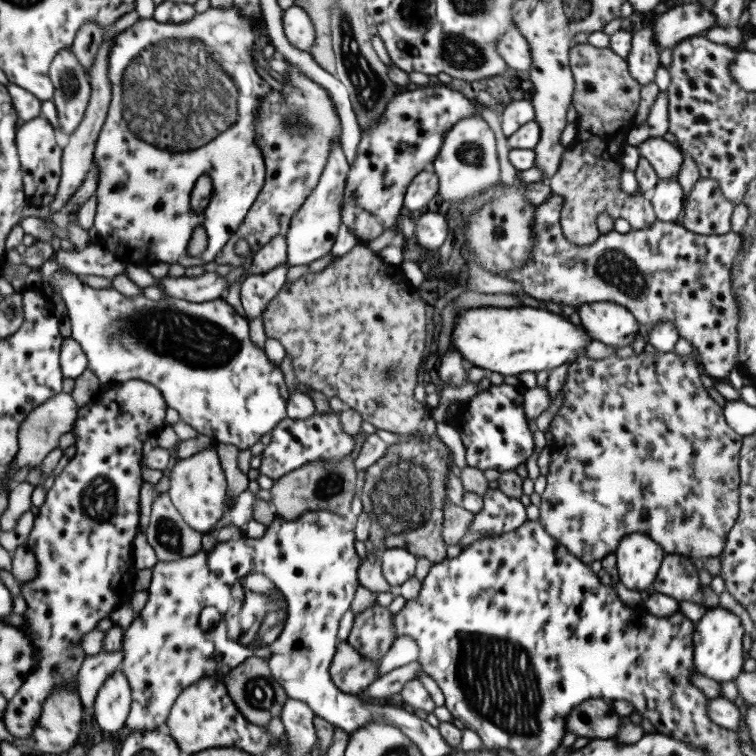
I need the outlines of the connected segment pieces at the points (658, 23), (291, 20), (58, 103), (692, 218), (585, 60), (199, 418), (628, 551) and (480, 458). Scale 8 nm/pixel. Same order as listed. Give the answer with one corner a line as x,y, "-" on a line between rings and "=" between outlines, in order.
698,2
676,5
652,23
659,47
673,48
685,38
705,34
717,24
716,15
=
292,5
282,13
283,29
290,44
298,50
308,52
314,44
316,35
310,15
304,8
=
63,48
53,58
49,77
55,91
52,102
58,113
59,130
70,136
81,125
89,104
89,77
71,48
=
701,176
694,184
684,207
683,227
702,236
725,235
735,205
721,191
718,181
=
576,43
569,48
569,65
575,83
572,105
576,109
579,118
577,124
577,138
566,148
561,159
558,172
549,180
553,194
563,198
561,210
561,229
564,236
578,246
594,244
600,235
596,227
598,215
608,214
614,219
622,218
634,230
642,230
651,227
656,222
648,196
638,194
629,195
621,189
620,177
624,170
622,147
626,142
626,136
631,128
634,128
634,118
641,98
641,88
634,77
628,72
628,63
621,56
618,56
610,47
597,48
592,44
=
58,269
50,280
50,286
53,292
58,294
65,302
67,316
71,322
72,338
78,341
82,351
86,354
88,368
97,374
102,386
109,384
114,386
119,383
125,383
127,380
138,379
153,384
162,393
167,406
174,408
179,412
179,416
186,424
195,428
199,434
214,437
216,443
233,444
240,451
249,449
256,442
260,441
265,434
271,430
282,420
287,417
287,402
289,399
288,387
284,382
284,373
279,366
272,365
267,358
264,349
260,349
249,335
249,322
243,316
239,315
236,310
223,298
211,300
208,302
188,302
170,296
164,297
162,300
154,301
145,297
142,293
133,296
124,296
112,286
108,288
95,289
83,282
77,275
72,273
63,273
=
646,534
624,536
615,553
620,582
626,588
641,592
655,582
666,556
664,549
=
504,382
500,385
491,384
488,390
476,393
468,400
464,412
455,423
465,448
467,466
483,471
494,468
500,473
526,463
534,454
536,444
528,428
524,405
521,387

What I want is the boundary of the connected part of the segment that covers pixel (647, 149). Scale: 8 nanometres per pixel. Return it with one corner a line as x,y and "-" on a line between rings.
652,138
638,145
640,156
647,158
658,178
674,178
678,176
682,168
682,152
680,148
674,146
672,142
667,142
664,138

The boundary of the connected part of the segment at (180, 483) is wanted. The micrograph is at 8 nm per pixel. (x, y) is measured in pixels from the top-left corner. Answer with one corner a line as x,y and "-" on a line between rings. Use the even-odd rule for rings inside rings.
215,446
205,448
188,459
180,459
171,469
169,497
190,528
206,534
222,518
227,508
227,480

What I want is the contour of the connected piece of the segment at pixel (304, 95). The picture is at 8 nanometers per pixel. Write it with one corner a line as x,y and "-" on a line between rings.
287,63
290,69
288,75
284,75
287,80
286,84
282,84
284,89
278,93
270,88
270,93
256,113
254,123
254,140
266,165
265,183
238,230
216,255
214,261
218,265
240,267
244,264
245,258
234,251
238,240
246,240
254,256
274,236
285,236
294,214
319,183
332,146
336,142
341,144
342,123
330,95
322,86
306,77
306,73
302,73
295,64

